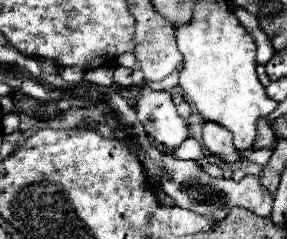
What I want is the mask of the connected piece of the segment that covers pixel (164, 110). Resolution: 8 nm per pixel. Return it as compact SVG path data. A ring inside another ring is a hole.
M143 84L137 96L137 116L145 132L167 148L177 148L189 138L187 122L177 114L169 92L157 92Z

